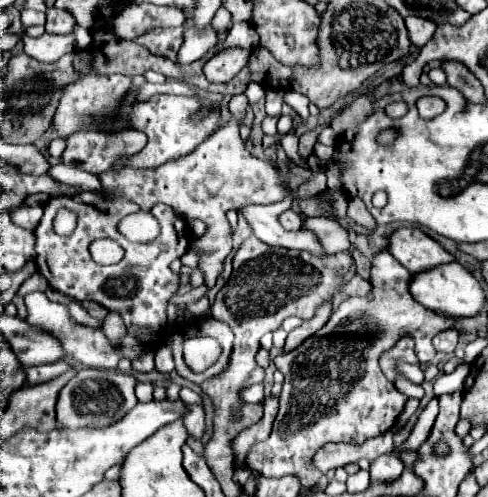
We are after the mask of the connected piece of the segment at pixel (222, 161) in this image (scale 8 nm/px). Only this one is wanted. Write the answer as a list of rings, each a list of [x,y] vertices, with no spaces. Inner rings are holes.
[[[236,95],[230,99],[230,111],[232,121],[222,125],[198,151],[192,151],[190,155],[176,159],[174,163],[166,163],[154,171],[142,171],[142,169],[108,169],[98,175],[102,183],[104,193],[114,193],[114,197],[132,201],[140,205],[144,211],[152,209],[156,203],[164,203],[174,209],[174,213],[182,219],[200,219],[208,225],[206,233],[199,238],[191,248],[195,251],[204,251],[206,255],[200,259],[200,271],[204,273],[204,284],[208,289],[214,286],[216,277],[222,271],[222,263],[226,255],[232,251],[232,237],[230,237],[230,225],[226,221],[226,211],[238,209],[250,203],[262,203],[270,205],[276,201],[282,201],[286,197],[286,189],[280,183],[276,167],[270,163],[250,157],[250,151],[246,149],[244,141],[240,139],[238,127],[244,119],[244,109],[248,107],[248,101],[244,95]]]

